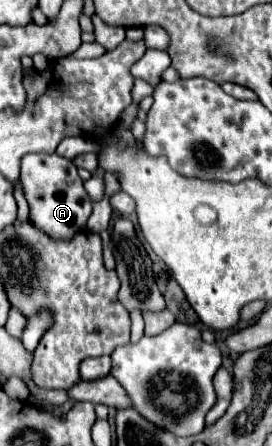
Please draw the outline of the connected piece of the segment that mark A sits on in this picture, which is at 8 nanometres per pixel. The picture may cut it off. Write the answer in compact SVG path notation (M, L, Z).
M29 153L21 161L19 183L31 209L31 223L35 223L51 239L67 241L77 231L85 229L87 219L91 215L91 201L87 191L83 189L81 177L77 175L77 167L69 159L57 153Z

